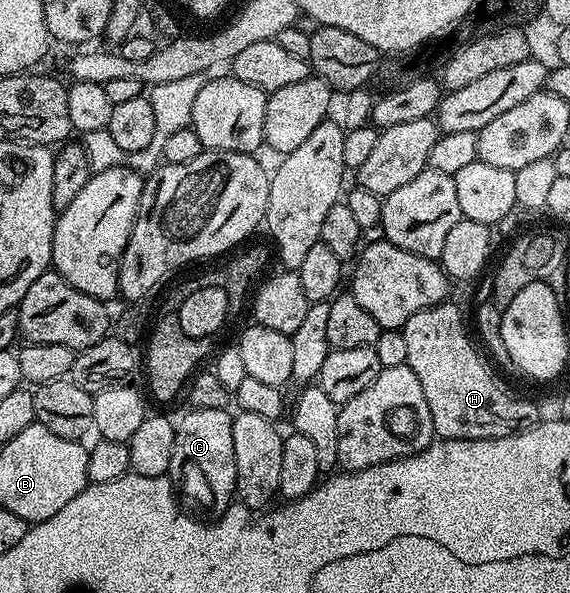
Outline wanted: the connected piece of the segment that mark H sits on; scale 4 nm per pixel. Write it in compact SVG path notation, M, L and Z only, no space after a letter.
M447 300L416 312L401 329L407 349L405 365L416 372L416 380L424 388L435 435L439 439L484 440L512 436L535 425L538 422L535 403L513 394L486 367L487 359L480 353L472 334L470 339L466 322L452 302Z

